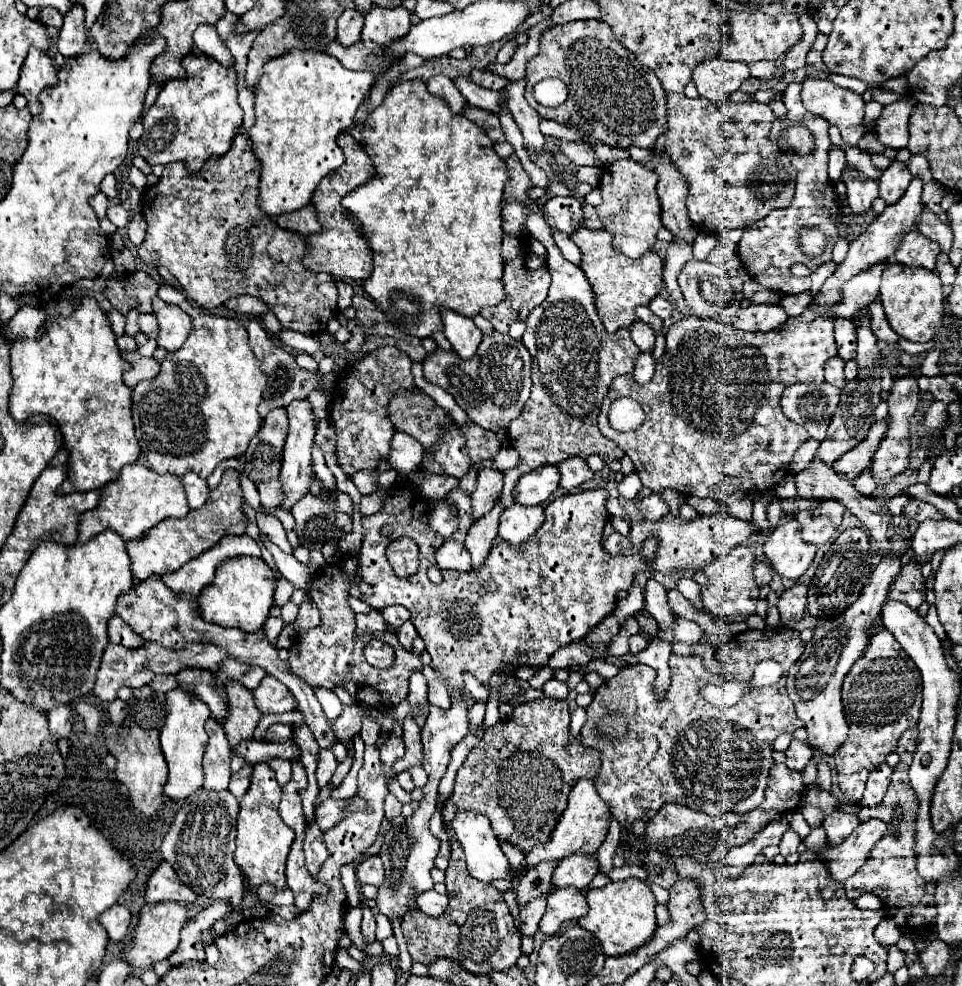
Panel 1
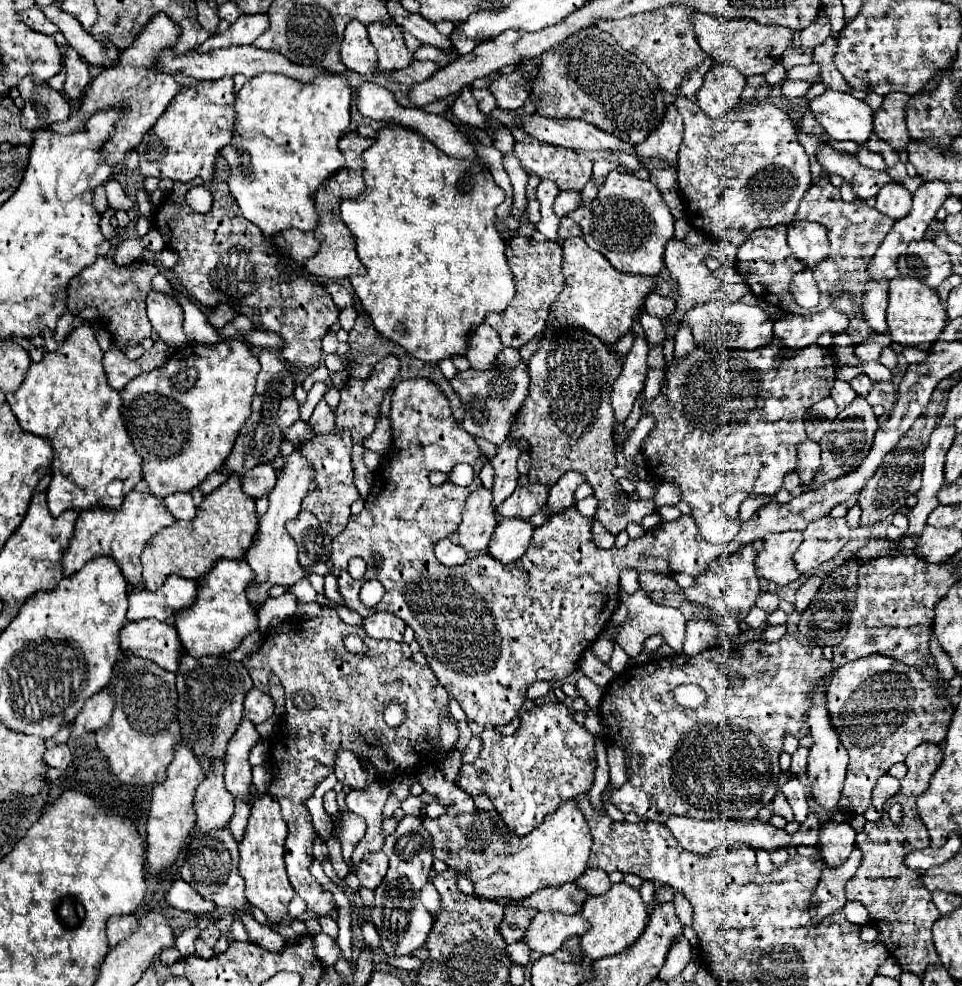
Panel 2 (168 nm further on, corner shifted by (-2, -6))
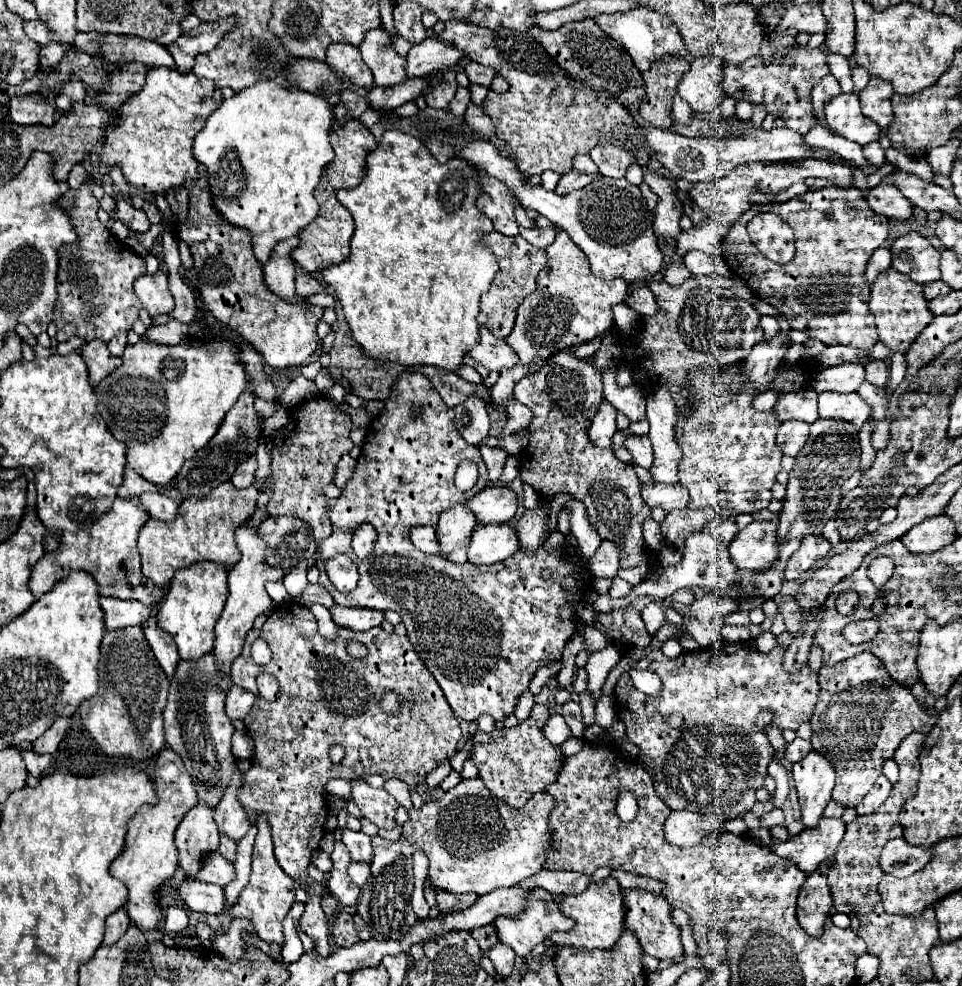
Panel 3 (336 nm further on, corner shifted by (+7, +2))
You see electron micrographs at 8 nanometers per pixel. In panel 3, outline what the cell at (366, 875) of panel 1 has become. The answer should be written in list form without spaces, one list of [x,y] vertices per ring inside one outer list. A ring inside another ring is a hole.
[[[345,830],[343,832],[343,844],[349,848],[351,860],[355,862],[367,862],[371,864],[373,858],[373,848],[371,848],[371,838],[363,832],[353,832],[353,830]]]

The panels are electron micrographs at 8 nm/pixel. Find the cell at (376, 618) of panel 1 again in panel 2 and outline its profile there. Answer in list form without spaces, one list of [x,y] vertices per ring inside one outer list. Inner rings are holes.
[[[336,604],[334,606],[336,608],[336,612],[338,612],[338,616],[346,622],[346,624],[362,624],[362,618],[354,612],[354,610],[350,610],[348,606],[342,606],[342,604]]]

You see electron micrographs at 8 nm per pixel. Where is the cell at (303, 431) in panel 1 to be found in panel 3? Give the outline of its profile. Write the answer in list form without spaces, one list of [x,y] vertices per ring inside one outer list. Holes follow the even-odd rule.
[[[257,508],[253,512],[253,516],[235,530],[235,542],[237,542],[237,548],[241,552],[241,558],[229,570],[229,598],[227,598],[225,610],[223,610],[223,614],[215,626],[217,640],[215,640],[215,648],[213,648],[213,652],[217,654],[217,658],[221,662],[223,672],[229,672],[231,662],[239,656],[239,650],[243,648],[245,634],[253,628],[255,618],[273,608],[273,600],[265,592],[265,582],[279,582],[285,576],[285,570],[281,566],[271,566],[265,562],[267,560],[267,542],[259,534],[259,526],[265,518],[267,518],[267,510]]]

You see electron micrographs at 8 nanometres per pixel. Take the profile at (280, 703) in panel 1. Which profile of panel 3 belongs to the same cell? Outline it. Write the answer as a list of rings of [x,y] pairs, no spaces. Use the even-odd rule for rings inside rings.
[[[231,686],[231,690],[227,692],[227,702],[225,702],[227,716],[231,720],[237,720],[237,718],[243,720],[249,714],[253,702],[255,702],[255,696],[249,690],[241,686]]]

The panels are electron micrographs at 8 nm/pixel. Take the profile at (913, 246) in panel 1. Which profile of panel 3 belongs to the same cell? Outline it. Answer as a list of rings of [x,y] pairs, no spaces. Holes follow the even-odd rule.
[[[909,232],[891,244],[893,268],[907,274],[913,282],[925,284],[941,278],[939,252],[919,232]]]

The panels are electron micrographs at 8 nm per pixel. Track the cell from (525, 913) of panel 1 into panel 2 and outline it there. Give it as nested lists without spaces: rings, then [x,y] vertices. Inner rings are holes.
[[[520,940],[520,942],[514,942],[514,944],[508,944],[506,946],[506,954],[508,954],[508,958],[510,958],[510,962],[512,964],[518,964],[518,966],[522,966],[522,968],[528,968],[528,964],[530,964],[530,948]]]

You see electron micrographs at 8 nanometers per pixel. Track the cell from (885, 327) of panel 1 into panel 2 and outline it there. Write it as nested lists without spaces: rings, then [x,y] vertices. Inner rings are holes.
[[[870,280],[868,292],[864,294],[864,316],[870,328],[876,332],[886,332],[886,306],[888,306],[888,280]]]

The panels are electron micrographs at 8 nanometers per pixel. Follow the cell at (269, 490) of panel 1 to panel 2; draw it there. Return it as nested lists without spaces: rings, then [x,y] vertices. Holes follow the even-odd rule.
[[[260,464],[256,470],[248,470],[242,476],[242,490],[252,498],[260,498],[262,494],[270,492],[276,484],[276,470],[270,464]]]

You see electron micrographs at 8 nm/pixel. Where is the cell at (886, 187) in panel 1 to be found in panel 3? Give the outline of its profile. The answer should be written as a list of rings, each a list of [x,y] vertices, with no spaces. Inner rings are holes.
[[[885,182],[869,190],[867,202],[875,214],[883,214],[887,218],[907,220],[913,212],[911,202],[907,202],[907,198],[899,194],[899,188],[893,184],[885,184]]]

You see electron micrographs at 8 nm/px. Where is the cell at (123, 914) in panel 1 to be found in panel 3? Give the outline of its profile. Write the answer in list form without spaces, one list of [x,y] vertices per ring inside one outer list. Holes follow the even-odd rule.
[[[119,908],[119,910],[113,912],[111,916],[107,916],[107,922],[105,922],[105,940],[103,940],[103,944],[113,944],[113,942],[117,942],[117,938],[121,938],[127,928],[129,928],[127,910],[125,910],[125,908]]]

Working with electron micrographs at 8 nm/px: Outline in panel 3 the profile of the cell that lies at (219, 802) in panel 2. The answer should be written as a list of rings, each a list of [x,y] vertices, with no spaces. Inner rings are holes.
[[[197,802],[181,820],[175,844],[179,850],[179,862],[187,878],[195,876],[199,870],[199,860],[207,850],[217,850],[219,828],[215,824],[215,810],[207,802]]]

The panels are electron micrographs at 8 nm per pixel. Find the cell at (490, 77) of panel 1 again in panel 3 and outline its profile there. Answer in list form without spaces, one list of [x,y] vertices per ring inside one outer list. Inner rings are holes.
[[[457,88],[457,94],[455,94],[449,110],[451,110],[453,114],[459,114],[459,116],[461,116],[461,114],[465,114],[469,102],[471,102],[471,90],[469,90],[469,88]]]

